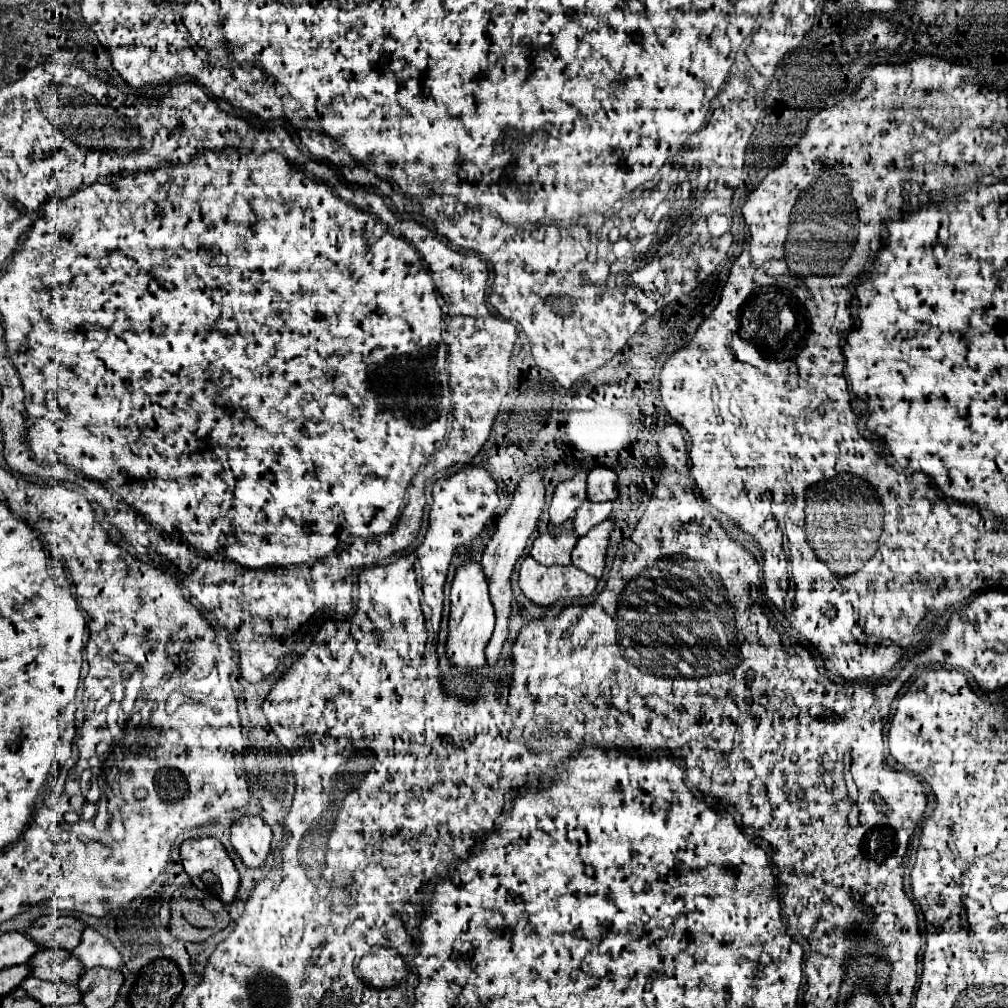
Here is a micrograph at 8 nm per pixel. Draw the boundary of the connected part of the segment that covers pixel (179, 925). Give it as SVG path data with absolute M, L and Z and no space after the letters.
M171 901L171 921L169 921L169 929L171 933L177 937L177 939L183 939L183 941L193 941L193 943L199 943L199 941L205 941L211 933L205 933L205 929L201 927L193 927L191 923L185 921L185 917L181 915L181 911L175 911L175 903Z

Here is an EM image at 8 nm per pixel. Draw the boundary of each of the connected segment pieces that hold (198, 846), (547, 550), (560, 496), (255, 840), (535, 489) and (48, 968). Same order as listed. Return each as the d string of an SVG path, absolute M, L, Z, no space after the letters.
M187 839L181 845L181 859L187 875L197 889L217 881L217 897L231 905L239 889L239 871L217 839Z
M543 533L535 539L529 555L541 565L569 565L571 551L577 543L577 535L569 533Z
M575 475L569 481L563 481L557 485L553 493L553 501L549 507L549 517L553 525L563 525L567 519L573 517L577 507L585 501L585 479L587 475Z
M243 817L231 827L231 845L249 869L265 867L271 839L271 827L261 817Z
M531 473L531 475L523 477L523 481L519 483L519 487L515 491L513 503L501 515L497 531L493 533L493 537L487 543L487 547L483 551L483 557L481 557L481 567L483 567L483 573L485 573L487 585L489 585L489 597L491 597L491 603L495 607L495 615L497 615L495 631L493 631L493 635L491 635L491 639L489 639L487 647L485 647L485 655L487 655L487 665L489 667L497 665L499 653L503 649L503 643L507 641L507 635L509 635L509 615L511 615L511 599L513 599L513 593L509 589L509 579L511 579L515 563L523 555L523 551L527 547L527 541L533 535L535 525L539 521L539 515L543 511L545 487L543 487L541 479L543 479L541 473Z
M39 949L35 953L35 957L29 961L31 971L35 977L39 979L47 979L47 981L69 981L69 983L77 983L77 979L81 977L81 973L85 971L85 967L81 967L81 961L65 949Z

